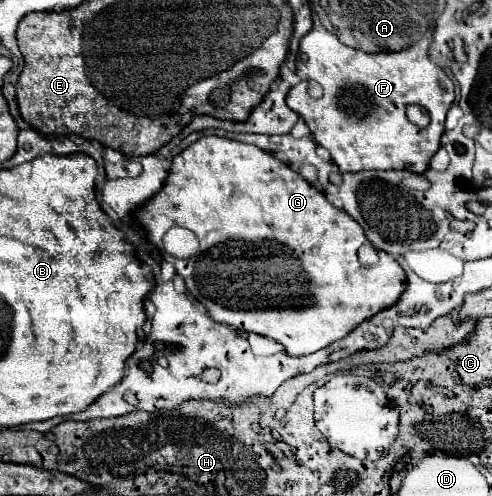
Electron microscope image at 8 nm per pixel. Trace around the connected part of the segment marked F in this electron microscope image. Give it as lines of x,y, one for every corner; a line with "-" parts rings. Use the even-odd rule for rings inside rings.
318,17
312,19
312,29
300,39
300,51
308,55
308,61
296,63
296,73
302,77
298,85
294,85
286,97
286,103
304,117
310,133
318,145
328,149
332,161
340,167
342,173
348,171
364,171
364,169
408,169
412,173
424,173
430,167
432,155
440,149
440,137
444,133
446,111
454,101
454,83
444,73
442,67
434,65
428,57
428,49
432,43
432,31
426,31
422,39
414,39
412,47
392,53
366,53
360,49
346,47
338,41
338,37
326,31
-
308,81
316,81
322,85
324,95
314,99
308,95
-
408,105
424,107
432,121
430,127
418,127
406,117

